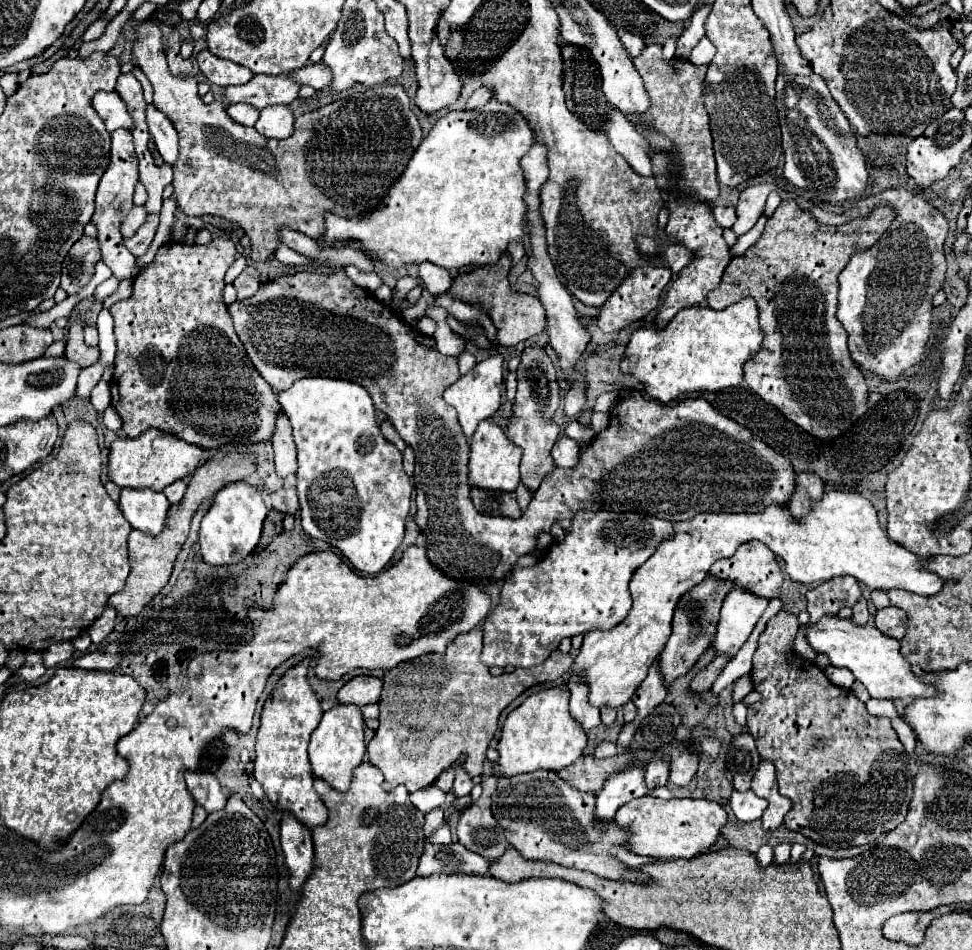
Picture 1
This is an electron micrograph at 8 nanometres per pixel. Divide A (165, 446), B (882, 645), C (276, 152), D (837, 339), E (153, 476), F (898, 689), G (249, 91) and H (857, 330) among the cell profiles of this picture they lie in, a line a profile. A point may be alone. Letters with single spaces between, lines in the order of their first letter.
A E
B F
C
D
G
H

